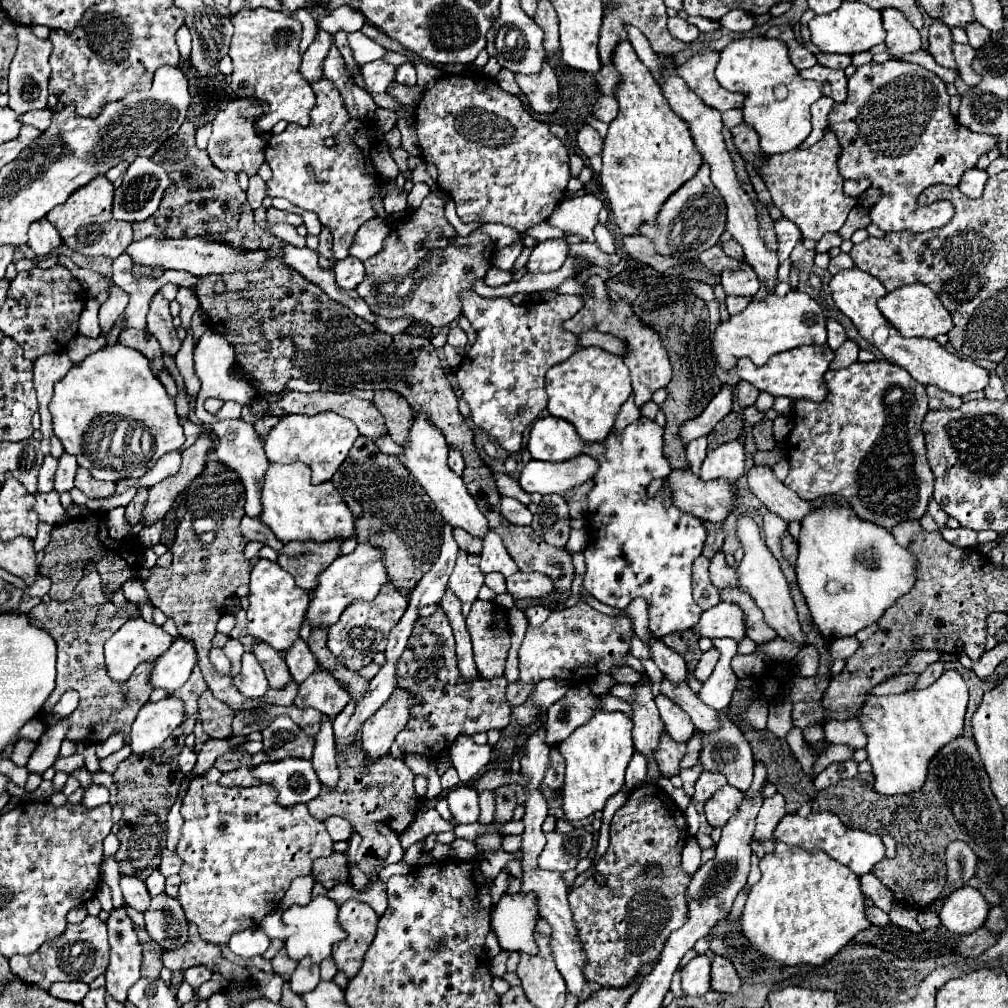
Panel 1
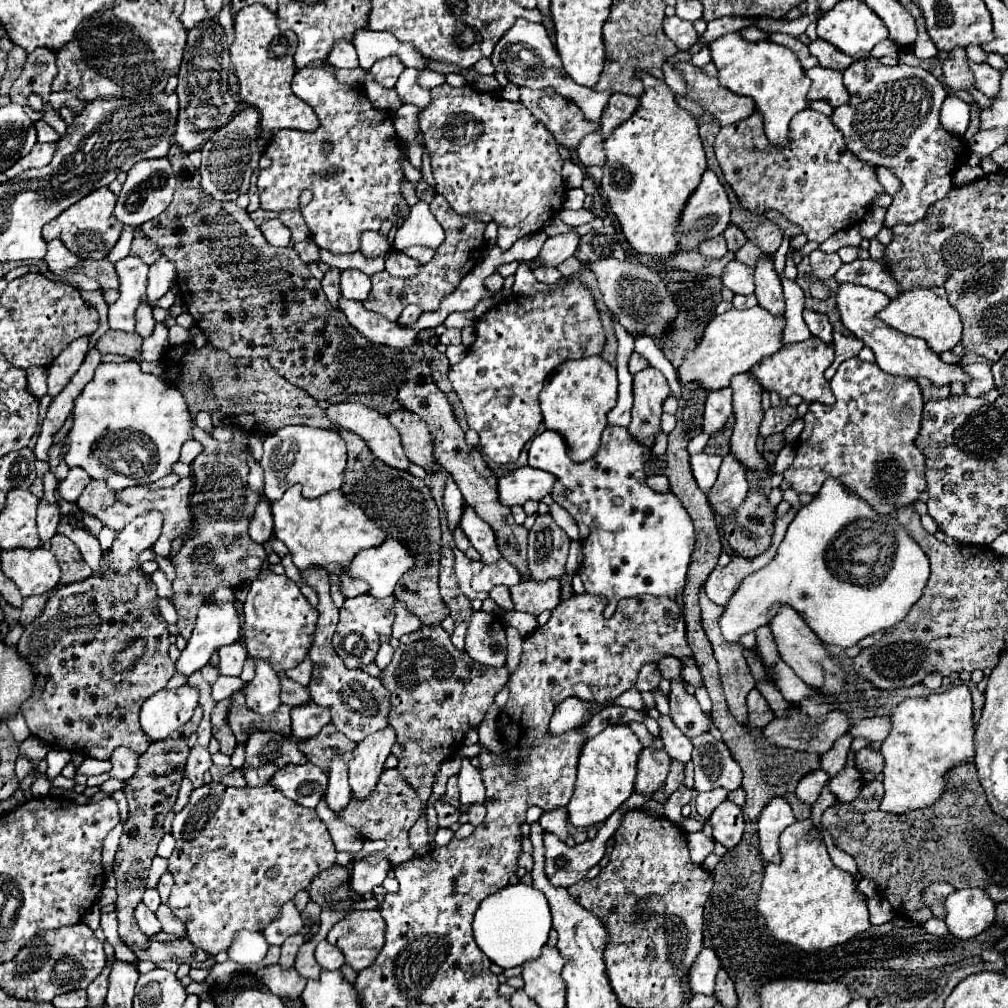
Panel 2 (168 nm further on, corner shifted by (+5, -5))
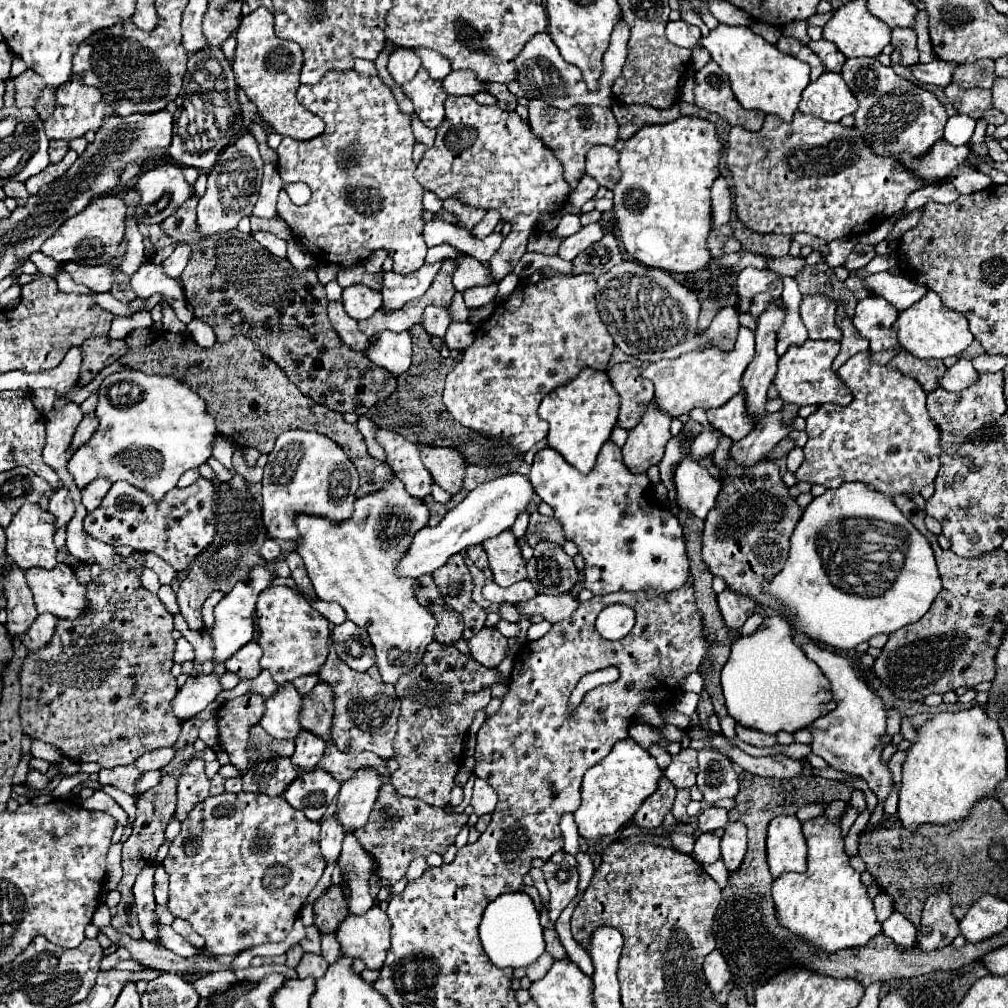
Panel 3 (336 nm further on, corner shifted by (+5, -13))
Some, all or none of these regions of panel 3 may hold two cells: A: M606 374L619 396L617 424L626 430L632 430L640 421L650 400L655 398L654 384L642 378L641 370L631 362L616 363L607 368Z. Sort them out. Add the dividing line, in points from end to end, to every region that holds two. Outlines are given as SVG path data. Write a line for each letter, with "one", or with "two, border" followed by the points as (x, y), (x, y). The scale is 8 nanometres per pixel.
A: one

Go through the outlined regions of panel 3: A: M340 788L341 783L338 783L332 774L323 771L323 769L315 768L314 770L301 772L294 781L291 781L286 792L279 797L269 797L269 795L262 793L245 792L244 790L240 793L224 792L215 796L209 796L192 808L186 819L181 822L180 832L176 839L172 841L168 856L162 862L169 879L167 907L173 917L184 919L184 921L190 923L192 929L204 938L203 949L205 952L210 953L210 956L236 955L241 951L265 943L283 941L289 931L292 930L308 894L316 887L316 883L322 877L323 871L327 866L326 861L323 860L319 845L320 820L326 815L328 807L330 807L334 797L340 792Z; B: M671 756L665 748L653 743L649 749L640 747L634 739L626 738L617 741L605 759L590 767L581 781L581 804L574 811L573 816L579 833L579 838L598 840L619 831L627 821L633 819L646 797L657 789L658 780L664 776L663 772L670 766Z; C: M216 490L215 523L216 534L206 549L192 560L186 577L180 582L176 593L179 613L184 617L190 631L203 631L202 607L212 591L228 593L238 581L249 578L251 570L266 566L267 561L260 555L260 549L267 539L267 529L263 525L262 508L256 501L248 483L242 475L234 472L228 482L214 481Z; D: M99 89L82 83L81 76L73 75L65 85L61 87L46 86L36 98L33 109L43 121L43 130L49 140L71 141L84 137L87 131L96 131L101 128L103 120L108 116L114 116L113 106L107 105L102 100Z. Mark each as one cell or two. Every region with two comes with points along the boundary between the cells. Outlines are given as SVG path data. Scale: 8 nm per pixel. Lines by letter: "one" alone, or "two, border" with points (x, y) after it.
A: two, border (280, 796), (294, 808), (298, 808), (308, 818), (319, 822)
B: two, border (647, 749), (655, 761), (662, 772)
C: one
D: two, border (56, 88), (54, 104), (45, 122)

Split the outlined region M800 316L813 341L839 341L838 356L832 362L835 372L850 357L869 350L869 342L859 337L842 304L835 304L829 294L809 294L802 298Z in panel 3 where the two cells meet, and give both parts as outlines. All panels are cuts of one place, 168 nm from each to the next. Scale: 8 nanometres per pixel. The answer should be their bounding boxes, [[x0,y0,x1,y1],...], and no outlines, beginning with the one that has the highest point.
[[800,294,842,341],[832,304,869,372]]

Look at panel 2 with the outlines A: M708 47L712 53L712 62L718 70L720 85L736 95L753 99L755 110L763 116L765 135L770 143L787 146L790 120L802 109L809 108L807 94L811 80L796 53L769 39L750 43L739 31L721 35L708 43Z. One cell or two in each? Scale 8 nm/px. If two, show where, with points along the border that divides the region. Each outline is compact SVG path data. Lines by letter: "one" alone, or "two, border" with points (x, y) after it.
A: one

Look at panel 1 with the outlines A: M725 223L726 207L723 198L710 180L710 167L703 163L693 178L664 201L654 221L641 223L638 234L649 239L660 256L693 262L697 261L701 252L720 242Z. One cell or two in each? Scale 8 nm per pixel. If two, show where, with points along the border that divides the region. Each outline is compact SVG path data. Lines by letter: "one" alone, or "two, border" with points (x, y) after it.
A: one

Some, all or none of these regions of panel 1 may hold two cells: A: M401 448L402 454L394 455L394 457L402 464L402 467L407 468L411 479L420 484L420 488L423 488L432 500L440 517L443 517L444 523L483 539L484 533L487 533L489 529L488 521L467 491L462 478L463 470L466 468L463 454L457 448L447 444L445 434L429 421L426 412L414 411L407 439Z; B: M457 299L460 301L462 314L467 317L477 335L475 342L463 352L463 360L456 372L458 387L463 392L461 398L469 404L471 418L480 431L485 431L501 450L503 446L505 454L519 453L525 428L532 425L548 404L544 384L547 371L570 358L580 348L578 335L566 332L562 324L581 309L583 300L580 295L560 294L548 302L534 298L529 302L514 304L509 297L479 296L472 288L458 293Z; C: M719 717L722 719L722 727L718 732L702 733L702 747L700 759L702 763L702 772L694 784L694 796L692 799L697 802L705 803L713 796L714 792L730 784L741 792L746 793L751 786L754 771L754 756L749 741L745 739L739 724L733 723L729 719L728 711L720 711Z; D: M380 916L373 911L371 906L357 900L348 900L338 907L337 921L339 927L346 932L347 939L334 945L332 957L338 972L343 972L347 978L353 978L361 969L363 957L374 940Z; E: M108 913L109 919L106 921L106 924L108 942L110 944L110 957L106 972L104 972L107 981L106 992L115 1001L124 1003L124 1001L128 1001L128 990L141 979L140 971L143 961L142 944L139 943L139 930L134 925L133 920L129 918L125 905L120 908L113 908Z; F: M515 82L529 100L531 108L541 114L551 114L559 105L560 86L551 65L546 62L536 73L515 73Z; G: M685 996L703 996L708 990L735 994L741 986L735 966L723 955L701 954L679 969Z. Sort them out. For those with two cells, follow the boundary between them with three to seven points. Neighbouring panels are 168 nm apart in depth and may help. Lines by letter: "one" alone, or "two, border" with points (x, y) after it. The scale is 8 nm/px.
A: two, border (450, 447), (448, 449), (447, 463), (461, 476)
B: one
C: two, border (702, 771), (720, 771), (728, 783)
D: one
E: one
F: one
G: two, border (711, 955), (709, 967), (709, 985), (711, 988)

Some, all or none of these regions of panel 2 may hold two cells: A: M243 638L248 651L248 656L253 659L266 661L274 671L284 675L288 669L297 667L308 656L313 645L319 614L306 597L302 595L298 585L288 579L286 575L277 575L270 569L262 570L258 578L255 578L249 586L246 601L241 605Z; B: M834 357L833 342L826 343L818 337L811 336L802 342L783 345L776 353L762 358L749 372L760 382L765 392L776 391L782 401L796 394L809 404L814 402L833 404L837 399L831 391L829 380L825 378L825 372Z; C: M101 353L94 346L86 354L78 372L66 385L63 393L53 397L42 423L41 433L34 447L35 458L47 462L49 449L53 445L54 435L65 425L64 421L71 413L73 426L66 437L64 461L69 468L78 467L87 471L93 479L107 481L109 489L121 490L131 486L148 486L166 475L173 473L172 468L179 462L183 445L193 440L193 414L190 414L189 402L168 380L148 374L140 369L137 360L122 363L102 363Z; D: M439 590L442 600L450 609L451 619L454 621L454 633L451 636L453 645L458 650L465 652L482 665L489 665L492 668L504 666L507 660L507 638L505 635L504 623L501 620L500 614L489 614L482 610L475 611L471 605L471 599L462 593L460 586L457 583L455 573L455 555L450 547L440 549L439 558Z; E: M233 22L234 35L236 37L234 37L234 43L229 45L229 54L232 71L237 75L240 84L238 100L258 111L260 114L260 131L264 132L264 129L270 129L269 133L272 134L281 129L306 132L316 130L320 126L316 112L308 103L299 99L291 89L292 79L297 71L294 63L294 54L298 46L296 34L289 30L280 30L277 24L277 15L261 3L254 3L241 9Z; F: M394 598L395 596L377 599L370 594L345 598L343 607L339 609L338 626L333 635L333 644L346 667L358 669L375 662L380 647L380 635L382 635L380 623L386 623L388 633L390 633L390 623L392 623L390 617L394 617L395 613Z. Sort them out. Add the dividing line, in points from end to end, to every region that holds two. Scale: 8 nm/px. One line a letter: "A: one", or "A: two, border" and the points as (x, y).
A: one
B: one
C: two, border (101, 362), (95, 368), (91, 379), (75, 398), (71, 412)
D: two, border (475, 611), (471, 615), (464, 635), (465, 649)
E: one
F: one

